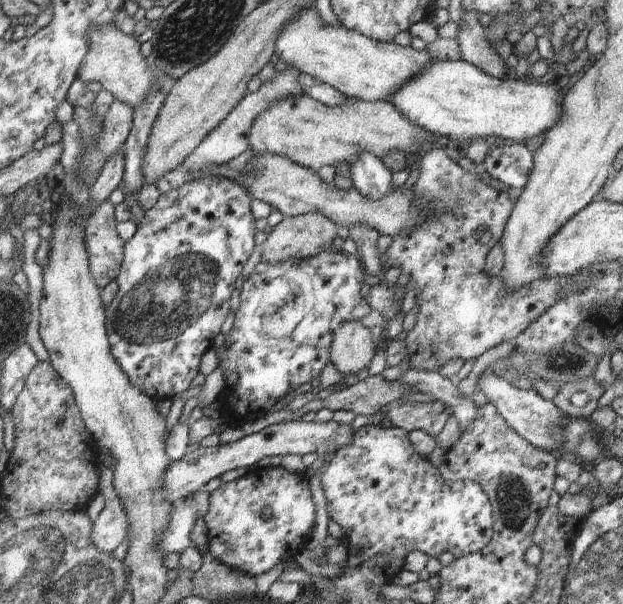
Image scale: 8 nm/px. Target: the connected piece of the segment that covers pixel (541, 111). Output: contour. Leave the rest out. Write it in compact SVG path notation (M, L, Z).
M459 57L440 58L426 64L421 72L402 84L401 88L389 95L386 101L390 102L412 123L424 128L436 137L444 135L450 140L456 139L458 143L466 143L469 140L496 135L505 142L524 143L526 139L545 133L561 120L563 101L558 105L560 89L558 91L552 84L528 83L525 79L519 79L513 75L495 78Z

